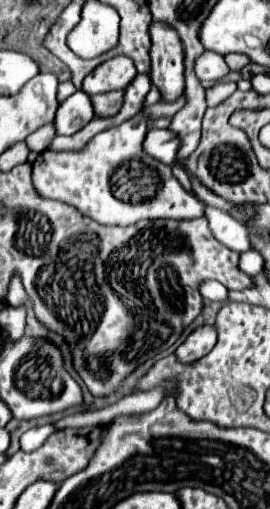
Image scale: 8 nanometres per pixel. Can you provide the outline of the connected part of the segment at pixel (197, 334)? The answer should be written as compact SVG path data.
M203 325L197 327L187 339L185 343L181 343L175 351L177 359L181 359L183 363L191 363L195 359L205 357L217 343L217 329L211 325Z

